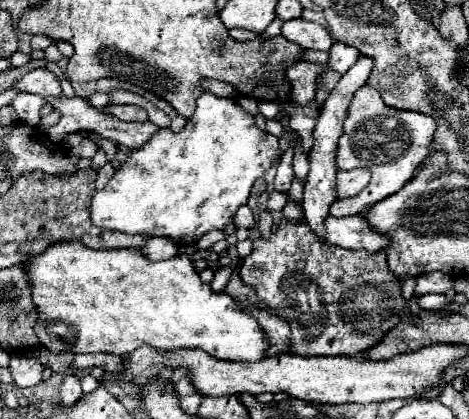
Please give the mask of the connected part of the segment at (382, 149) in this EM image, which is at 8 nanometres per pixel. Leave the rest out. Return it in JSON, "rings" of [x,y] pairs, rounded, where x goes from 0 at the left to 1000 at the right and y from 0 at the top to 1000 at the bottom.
{"rings":[[[774,203],[753,227],[744,270],[731,289],[731,327],[719,356],[719,399],[723,403],[783,399],[791,408],[791,432],[765,465],[740,475],[714,475],[706,484],[706,513],[710,518],[765,513],[804,480],[846,461],[872,432],[885,403],[902,389],[902,379],[919,365],[915,356],[923,346],[928,308],[932,294],[923,279],[889,265],[834,260],[812,241],[804,212]]]}

